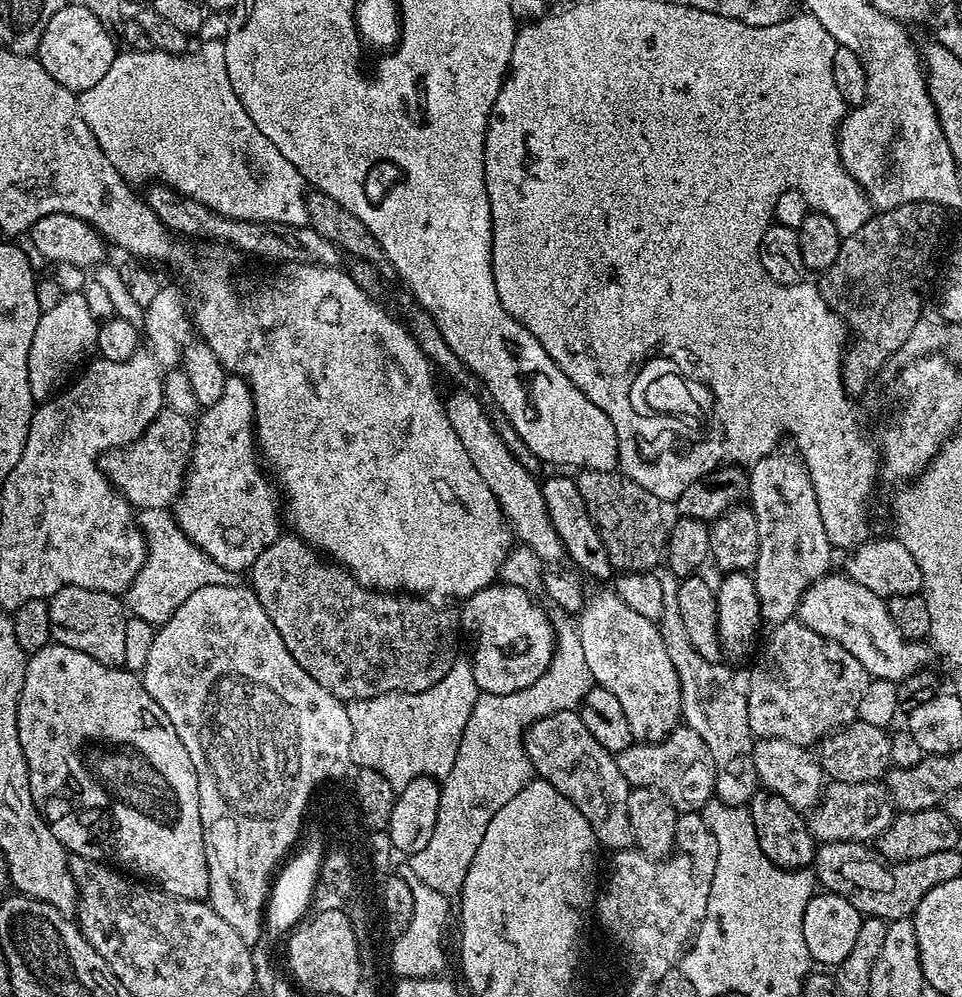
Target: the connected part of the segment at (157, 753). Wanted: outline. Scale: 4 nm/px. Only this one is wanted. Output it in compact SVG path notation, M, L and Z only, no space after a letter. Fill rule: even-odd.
M47 644L42 650L31 653L27 657L27 662L28 668L24 671L19 706L19 738L27 756L30 794L34 798L36 809L43 814L44 821L50 826L54 838L58 838L60 845L68 849L73 856L85 856L87 860L107 862L133 877L143 878L159 886L171 896L181 896L187 900L204 900L210 892L210 879L200 817L198 774L194 770L194 762L190 762L190 754L186 754L186 746L182 746L182 738L178 738L178 730L174 730L174 722L166 718L166 710L162 710L162 706L158 706L154 698L150 698L139 675L131 676L124 668L102 666L94 658L65 644Z

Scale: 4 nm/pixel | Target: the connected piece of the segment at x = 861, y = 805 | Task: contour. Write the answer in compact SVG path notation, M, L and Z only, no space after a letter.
M831 783L815 808L807 813L808 829L817 841L830 842L872 842L888 829L898 815L892 796L883 783L838 784Z

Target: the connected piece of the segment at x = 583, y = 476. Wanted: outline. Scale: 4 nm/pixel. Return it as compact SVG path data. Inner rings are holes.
M584 470L575 477L578 490L586 502L586 510L600 531L606 554L617 573L645 572L659 569L668 551L670 520L664 517L665 501L650 490L638 486L629 476L617 470Z

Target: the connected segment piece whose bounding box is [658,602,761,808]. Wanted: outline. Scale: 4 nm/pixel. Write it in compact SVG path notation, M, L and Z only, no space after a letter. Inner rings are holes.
M668 602L664 616L658 621L662 642L666 642L666 654L674 662L674 670L680 679L680 693L684 698L682 720L693 728L710 746L710 754L716 766L716 791L719 803L732 808L747 805L761 787L756 769L754 733L748 713L748 693L742 680L739 680L724 664L716 664L715 659L707 660L686 635L682 626L680 611L675 602Z

